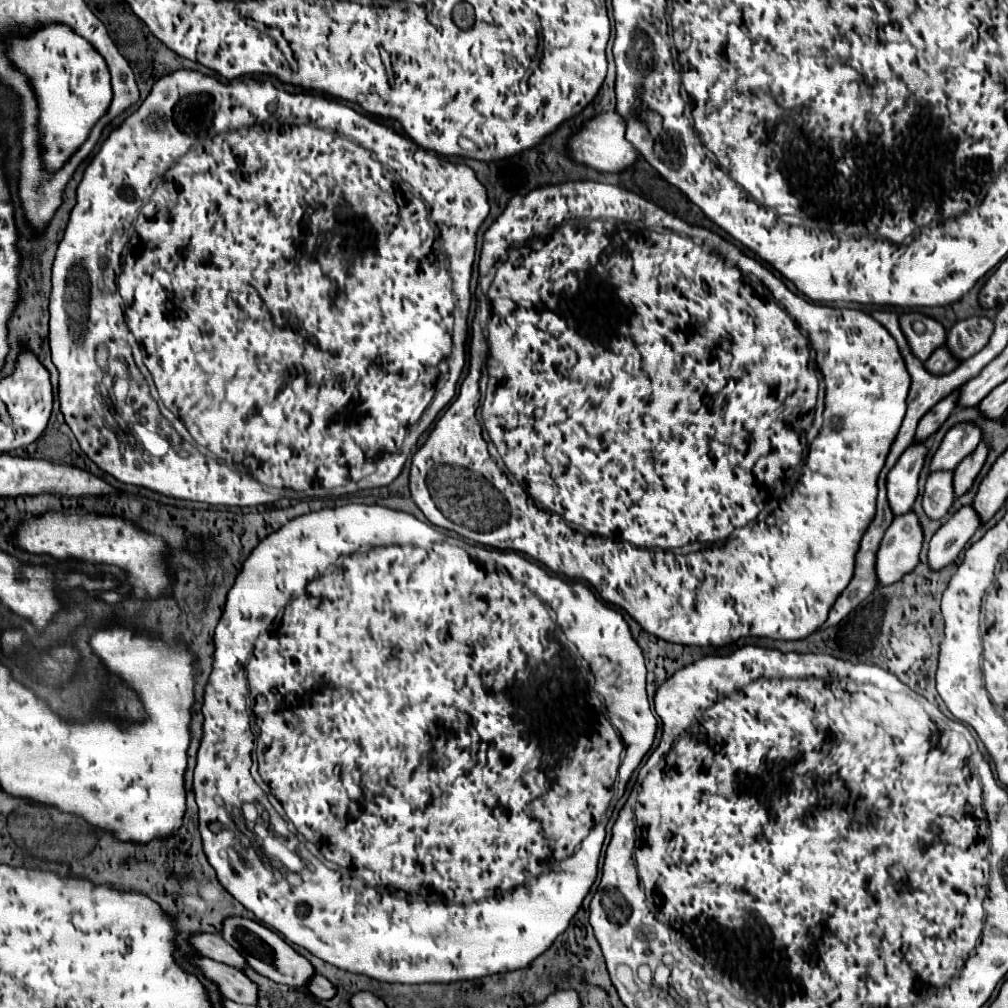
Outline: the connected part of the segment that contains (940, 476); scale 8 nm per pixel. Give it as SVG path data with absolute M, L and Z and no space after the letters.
M935 472L935 476L927 478L923 492L923 510L929 520L939 520L949 512L955 500L951 488L951 476L953 472Z

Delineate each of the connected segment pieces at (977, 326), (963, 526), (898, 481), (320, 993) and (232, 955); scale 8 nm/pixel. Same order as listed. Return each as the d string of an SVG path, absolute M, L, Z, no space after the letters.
M973 316L973 318L957 322L949 330L945 346L955 358L967 360L975 356L979 350L983 350L983 346L991 338L991 332L993 332L993 322L989 318Z
M963 506L957 510L947 524L943 524L935 536L929 542L929 552L927 552L927 562L931 572L939 572L941 568L949 566L957 554L965 548L969 538L979 530L981 522L975 516L975 510L971 506Z
M907 448L887 476L887 500L893 516L907 514L917 498L917 478L923 468L927 448Z
M321 974L311 976L311 980L307 982L307 990L319 1000L329 1000L335 996L335 986Z
M199 932L193 934L189 938L189 944L201 954L207 956L211 960L223 962L223 964L231 964L235 968L243 968L247 966L247 962L239 956L239 952L233 952L235 948L231 948L225 940L221 940L219 934L207 934L207 932Z

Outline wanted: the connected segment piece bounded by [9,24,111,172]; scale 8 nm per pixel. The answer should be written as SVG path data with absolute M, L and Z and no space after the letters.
M49 24L33 32L27 38L11 38L9 40L9 58L11 62L31 78L37 100L39 100L39 132L41 132L41 148L43 162L51 172L67 162L67 156L83 144L89 136L95 120L107 112L107 104L111 102L111 82L107 76L105 60L83 40L75 36L71 28L63 28L61 24Z

